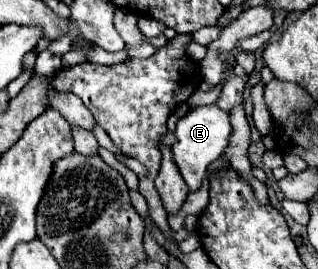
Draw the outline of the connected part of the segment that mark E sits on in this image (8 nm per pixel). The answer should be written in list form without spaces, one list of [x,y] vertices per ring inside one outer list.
[[[216,105],[196,107],[190,113],[186,113],[186,117],[182,117],[178,121],[176,143],[172,145],[172,159],[174,159],[182,179],[190,187],[190,191],[200,189],[208,165],[224,155],[224,149],[226,149],[226,145],[230,141],[230,133],[232,133],[230,115],[226,111],[220,111]]]

